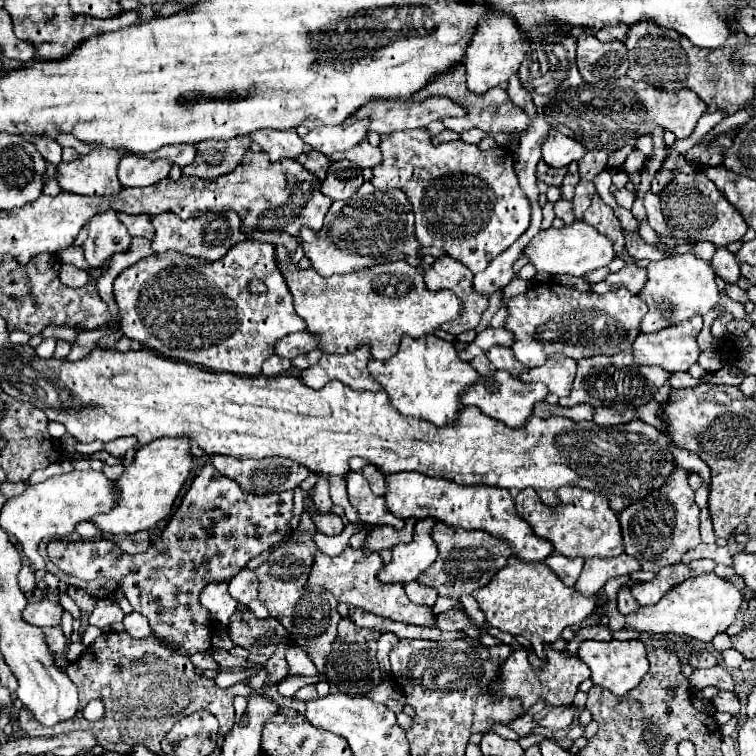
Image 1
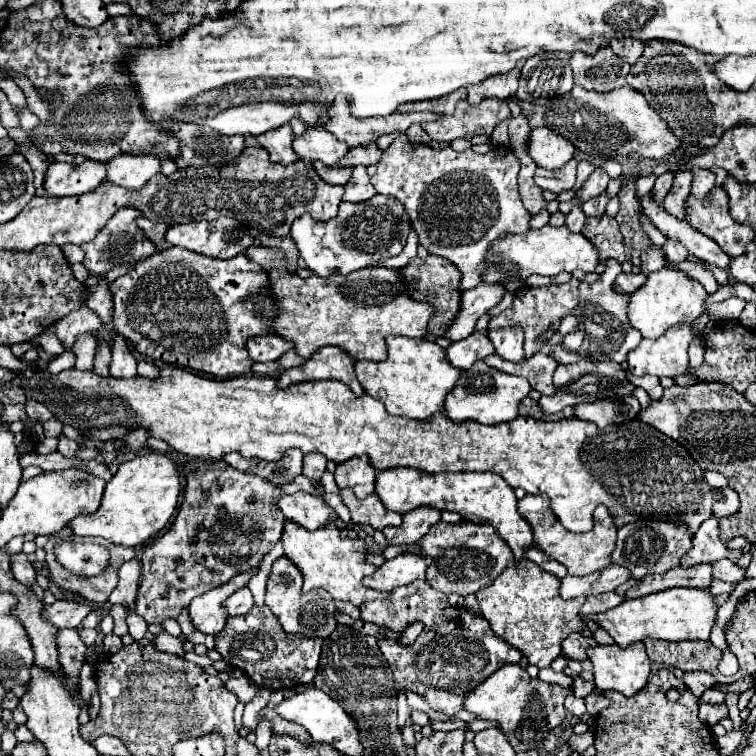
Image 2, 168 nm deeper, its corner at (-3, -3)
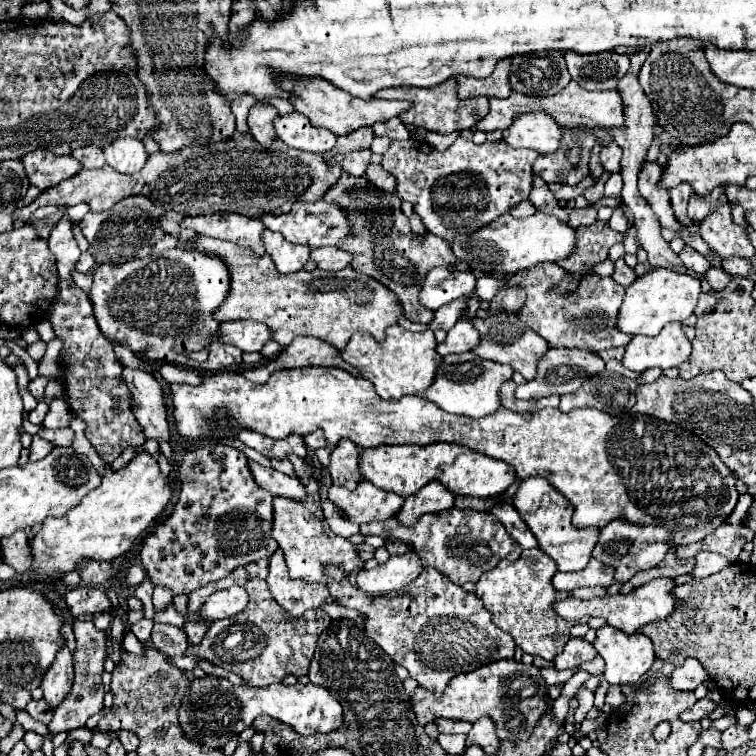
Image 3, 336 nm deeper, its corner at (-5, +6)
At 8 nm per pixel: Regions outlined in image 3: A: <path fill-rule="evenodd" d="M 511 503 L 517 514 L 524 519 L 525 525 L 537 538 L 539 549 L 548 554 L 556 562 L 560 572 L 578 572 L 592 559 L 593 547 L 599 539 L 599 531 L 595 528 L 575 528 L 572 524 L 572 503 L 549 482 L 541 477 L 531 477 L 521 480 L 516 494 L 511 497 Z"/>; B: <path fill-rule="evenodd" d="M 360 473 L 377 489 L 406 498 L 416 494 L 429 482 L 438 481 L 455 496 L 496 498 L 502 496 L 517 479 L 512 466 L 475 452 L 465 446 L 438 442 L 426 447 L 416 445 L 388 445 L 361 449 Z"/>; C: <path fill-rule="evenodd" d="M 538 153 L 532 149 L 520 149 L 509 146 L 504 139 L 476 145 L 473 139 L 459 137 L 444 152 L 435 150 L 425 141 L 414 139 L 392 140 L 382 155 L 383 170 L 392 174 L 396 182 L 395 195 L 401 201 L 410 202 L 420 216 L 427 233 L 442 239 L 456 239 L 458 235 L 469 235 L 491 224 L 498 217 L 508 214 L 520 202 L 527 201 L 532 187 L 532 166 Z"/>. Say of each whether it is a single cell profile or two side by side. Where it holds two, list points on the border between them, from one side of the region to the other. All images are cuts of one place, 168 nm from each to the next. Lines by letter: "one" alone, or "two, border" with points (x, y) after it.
A: one
B: one
C: one

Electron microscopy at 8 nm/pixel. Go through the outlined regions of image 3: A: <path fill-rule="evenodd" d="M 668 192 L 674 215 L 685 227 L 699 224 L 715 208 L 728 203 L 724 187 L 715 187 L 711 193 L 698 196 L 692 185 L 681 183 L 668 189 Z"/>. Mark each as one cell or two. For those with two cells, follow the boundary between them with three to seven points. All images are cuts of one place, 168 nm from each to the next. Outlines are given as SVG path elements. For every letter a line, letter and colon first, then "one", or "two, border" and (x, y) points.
A: two, border (693, 191), (688, 198), (686, 214), (696, 223)

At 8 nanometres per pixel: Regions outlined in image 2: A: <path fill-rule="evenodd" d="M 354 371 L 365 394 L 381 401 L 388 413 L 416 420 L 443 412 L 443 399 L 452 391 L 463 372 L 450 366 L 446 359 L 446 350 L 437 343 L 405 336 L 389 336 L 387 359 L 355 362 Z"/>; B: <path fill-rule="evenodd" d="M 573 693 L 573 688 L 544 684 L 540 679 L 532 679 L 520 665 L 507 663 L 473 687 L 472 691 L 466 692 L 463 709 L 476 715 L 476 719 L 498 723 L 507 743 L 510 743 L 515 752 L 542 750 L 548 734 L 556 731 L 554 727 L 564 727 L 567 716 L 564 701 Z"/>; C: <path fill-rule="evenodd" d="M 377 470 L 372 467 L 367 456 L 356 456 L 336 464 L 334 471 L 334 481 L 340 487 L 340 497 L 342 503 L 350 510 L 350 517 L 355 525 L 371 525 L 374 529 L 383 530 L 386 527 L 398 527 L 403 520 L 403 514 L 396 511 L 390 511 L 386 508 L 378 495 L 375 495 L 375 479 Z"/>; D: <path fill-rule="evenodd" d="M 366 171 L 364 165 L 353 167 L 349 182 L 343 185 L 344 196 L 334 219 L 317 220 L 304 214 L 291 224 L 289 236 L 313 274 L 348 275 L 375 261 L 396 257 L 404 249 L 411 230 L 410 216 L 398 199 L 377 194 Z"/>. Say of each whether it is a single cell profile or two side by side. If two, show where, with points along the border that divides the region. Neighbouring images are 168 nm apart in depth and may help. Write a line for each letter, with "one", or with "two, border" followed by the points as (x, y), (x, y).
A: one
B: one
C: two, border (340, 488), (348, 487), (359, 498), (363, 498), (372, 492), (374, 493)
D: two, border (377, 194), (364, 202), (342, 202)

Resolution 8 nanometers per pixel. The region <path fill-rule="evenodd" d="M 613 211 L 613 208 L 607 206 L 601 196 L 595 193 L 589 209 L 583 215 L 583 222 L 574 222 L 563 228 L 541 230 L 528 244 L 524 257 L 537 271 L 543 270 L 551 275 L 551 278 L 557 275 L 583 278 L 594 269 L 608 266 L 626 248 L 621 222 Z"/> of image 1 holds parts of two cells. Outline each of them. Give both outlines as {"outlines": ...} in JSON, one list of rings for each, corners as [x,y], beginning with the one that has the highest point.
{"outlines":[[[[595,193],[589,206],[583,215],[583,222],[591,225],[600,234],[607,236],[614,244],[616,254],[620,255],[625,247],[625,239],[621,229],[621,222],[613,212],[611,206],[607,206],[598,193]]],[[[574,222],[563,228],[551,227],[547,230],[541,230],[524,252],[524,257],[528,259],[536,270],[545,271],[551,278],[557,275],[569,275],[570,277],[581,277],[588,272],[606,267],[618,254],[611,239],[598,230],[595,230],[586,222]]]]}

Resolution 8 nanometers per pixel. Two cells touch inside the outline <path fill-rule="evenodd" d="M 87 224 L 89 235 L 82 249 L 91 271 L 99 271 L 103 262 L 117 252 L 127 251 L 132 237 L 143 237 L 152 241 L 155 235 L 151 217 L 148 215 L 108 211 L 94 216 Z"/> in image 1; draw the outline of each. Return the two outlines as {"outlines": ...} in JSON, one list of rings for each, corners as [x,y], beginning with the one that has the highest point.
{"outlines":[[[[116,211],[102,212],[87,223],[89,235],[82,245],[85,261],[91,271],[99,271],[100,266],[117,252],[127,251],[132,236],[120,224]]],[[[118,212],[117,219],[124,228],[127,228],[132,237],[143,237],[152,241],[155,229],[152,228],[151,217],[148,215],[131,215],[126,212]]]]}

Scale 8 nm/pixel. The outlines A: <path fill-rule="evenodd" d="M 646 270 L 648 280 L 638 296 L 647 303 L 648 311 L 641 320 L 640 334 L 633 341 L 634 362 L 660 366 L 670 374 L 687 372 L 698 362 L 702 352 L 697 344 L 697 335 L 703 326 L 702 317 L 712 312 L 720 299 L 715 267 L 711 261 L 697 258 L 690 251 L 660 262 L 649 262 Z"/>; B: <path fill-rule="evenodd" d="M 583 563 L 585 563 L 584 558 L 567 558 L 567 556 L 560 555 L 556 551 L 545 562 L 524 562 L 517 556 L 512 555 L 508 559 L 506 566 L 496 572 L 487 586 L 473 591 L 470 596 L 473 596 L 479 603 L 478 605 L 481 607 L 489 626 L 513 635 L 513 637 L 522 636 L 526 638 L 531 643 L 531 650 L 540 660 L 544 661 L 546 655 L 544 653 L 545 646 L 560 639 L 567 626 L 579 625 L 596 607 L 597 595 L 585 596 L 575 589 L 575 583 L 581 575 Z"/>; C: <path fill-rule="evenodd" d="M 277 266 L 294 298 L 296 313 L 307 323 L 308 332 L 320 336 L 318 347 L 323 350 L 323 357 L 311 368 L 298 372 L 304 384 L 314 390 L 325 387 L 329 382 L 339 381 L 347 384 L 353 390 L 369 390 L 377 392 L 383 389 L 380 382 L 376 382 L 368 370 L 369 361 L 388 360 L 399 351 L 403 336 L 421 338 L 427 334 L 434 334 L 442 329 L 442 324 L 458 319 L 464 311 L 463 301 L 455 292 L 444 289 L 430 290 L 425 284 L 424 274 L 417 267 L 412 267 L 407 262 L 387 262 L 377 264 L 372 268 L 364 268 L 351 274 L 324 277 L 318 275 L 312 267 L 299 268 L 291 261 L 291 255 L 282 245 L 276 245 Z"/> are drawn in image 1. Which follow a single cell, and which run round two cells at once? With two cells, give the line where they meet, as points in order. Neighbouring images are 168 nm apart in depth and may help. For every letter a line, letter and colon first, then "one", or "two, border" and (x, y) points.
A: two, border (701, 317), (697, 314), (692, 315), (656, 331), (640, 333)
B: two, border (544, 563), (567, 585), (574, 587)
C: two, border (324, 354), (347, 353), (365, 344), (369, 348), (372, 358)

